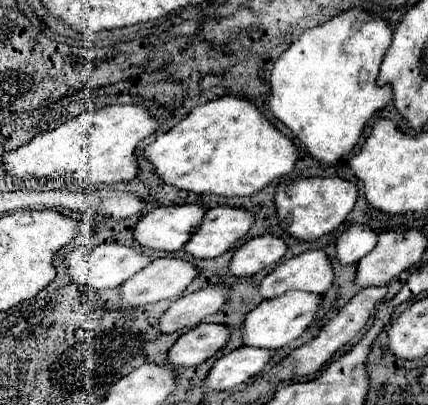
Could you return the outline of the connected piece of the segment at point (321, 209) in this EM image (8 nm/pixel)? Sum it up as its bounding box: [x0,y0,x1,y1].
[276,176,358,240]

